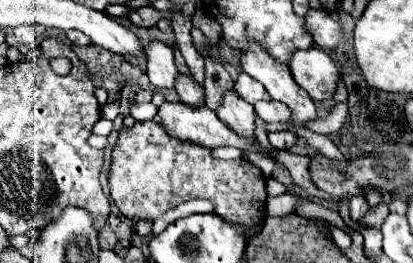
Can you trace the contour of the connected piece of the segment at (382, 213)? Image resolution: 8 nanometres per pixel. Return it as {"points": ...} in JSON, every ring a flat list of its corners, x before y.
{"points":[[382,203,380,207,376,207,376,209,370,209,368,211,368,215,360,221,360,223,366,223,366,225,374,225,374,227,380,227,382,225,382,221,386,219,386,215,388,215,388,207]]}

